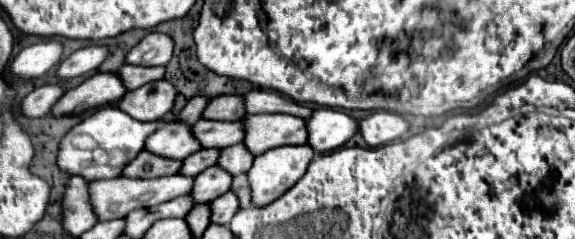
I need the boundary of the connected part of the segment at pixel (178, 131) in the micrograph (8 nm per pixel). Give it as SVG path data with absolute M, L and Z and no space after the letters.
M167 122L167 124L161 124L145 140L145 150L155 156L185 160L189 154L201 150L201 146L193 140L189 126L181 122Z

